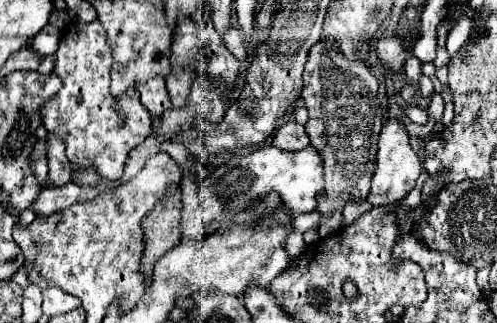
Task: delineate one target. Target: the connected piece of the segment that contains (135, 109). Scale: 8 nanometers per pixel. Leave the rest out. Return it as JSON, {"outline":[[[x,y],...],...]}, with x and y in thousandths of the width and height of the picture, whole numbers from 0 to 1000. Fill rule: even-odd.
{"outline":[[[197,62],[181,74],[149,74],[133,93],[129,124],[113,155],[109,229],[125,248],[125,279],[105,310],[85,322],[80,365],[101,415],[117,415],[133,446],[133,483],[153,520],[197,520],[197,539],[213,557],[245,551],[262,464],[306,415],[306,365],[282,316],[282,291],[262,272],[245,303],[229,310],[221,291],[221,217],[225,217],[225,149],[213,124],[213,93]]]}

